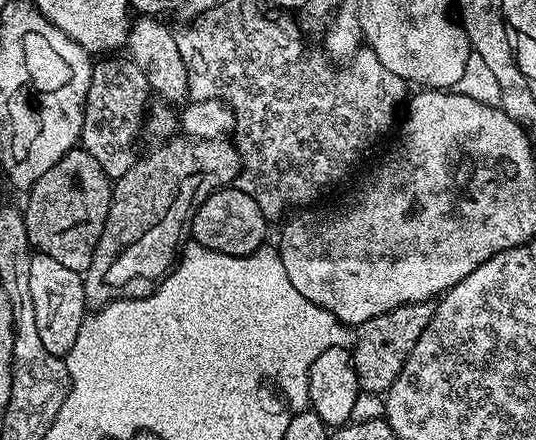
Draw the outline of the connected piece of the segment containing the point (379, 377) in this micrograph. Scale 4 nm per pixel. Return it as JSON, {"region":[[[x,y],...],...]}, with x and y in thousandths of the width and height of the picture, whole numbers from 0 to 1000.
{"region":[[[800,689],[748,691],[744,700],[733,700],[716,714],[701,714],[701,723],[687,723],[687,732],[666,739],[657,798],[668,880],[674,889],[707,895],[726,891],[761,805],[769,805],[784,759],[791,759],[806,720],[810,720],[810,702]]]}

